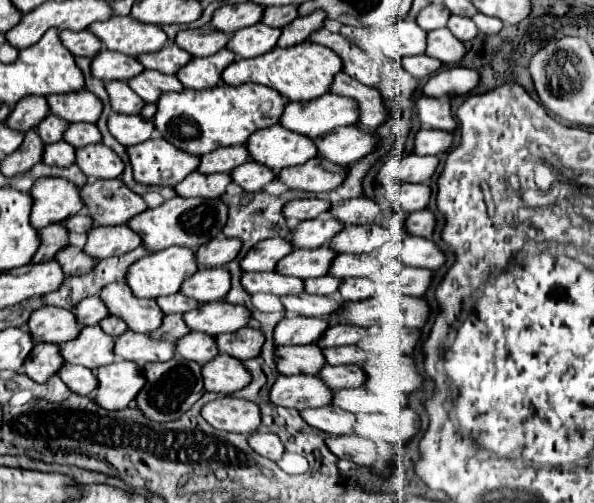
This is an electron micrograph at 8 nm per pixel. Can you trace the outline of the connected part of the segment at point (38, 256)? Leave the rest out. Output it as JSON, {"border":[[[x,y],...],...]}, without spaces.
{"border":[[[50,224],[42,230],[38,230],[38,236],[42,240],[42,246],[38,246],[38,252],[34,254],[32,262],[44,262],[44,260],[52,260],[52,256],[66,246],[68,242],[68,232],[66,228],[62,228],[62,224]]]}

